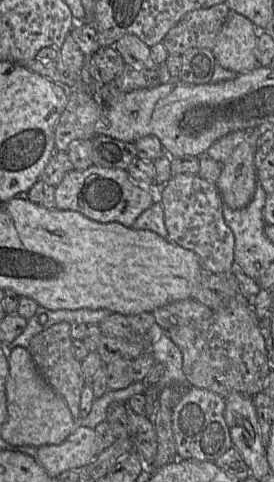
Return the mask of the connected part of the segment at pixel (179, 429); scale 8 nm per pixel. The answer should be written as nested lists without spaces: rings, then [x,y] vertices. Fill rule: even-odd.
[[[188,388],[172,409],[172,429],[178,459],[215,462],[233,446],[224,411],[225,398],[206,389]]]

